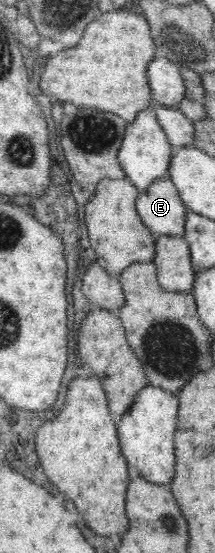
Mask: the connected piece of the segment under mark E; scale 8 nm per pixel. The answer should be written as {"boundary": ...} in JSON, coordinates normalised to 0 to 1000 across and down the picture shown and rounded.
{"boundary":[[[786,316],[702,329],[693,342],[647,347],[628,374],[716,425],[842,427],[860,421],[870,378]]]}

